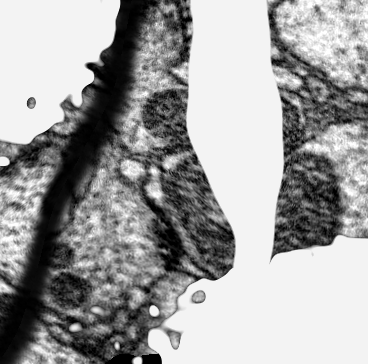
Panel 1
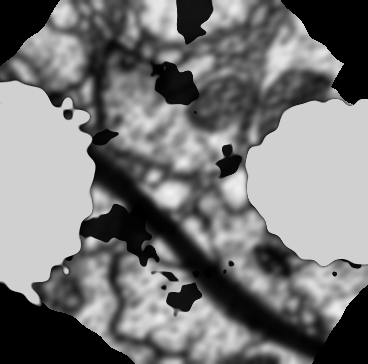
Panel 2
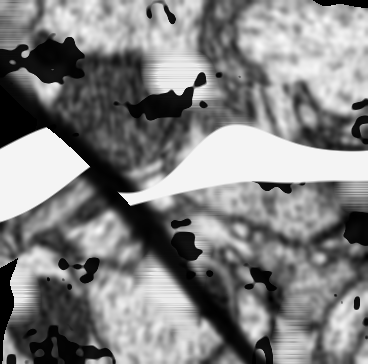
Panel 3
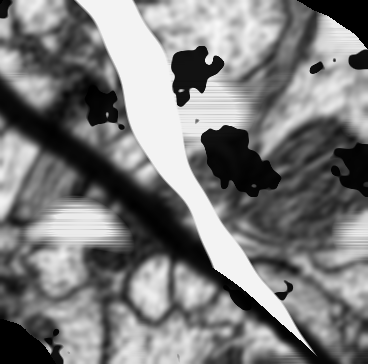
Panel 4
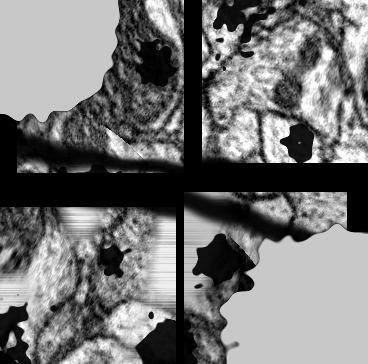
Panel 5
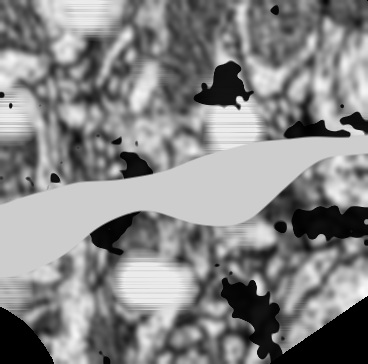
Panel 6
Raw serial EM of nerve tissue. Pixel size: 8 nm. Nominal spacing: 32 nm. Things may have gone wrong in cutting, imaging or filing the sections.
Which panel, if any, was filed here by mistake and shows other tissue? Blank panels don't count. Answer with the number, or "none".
6

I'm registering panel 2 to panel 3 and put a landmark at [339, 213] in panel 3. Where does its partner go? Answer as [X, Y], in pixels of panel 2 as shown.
[109, 88]

